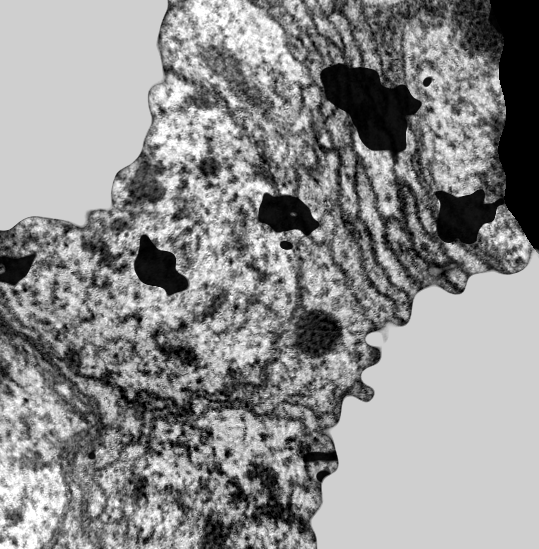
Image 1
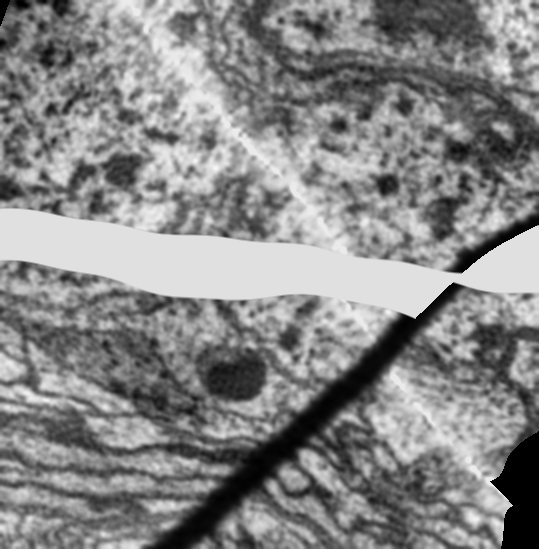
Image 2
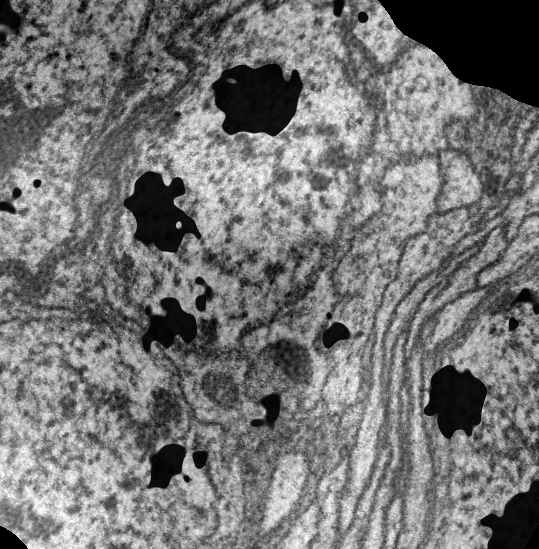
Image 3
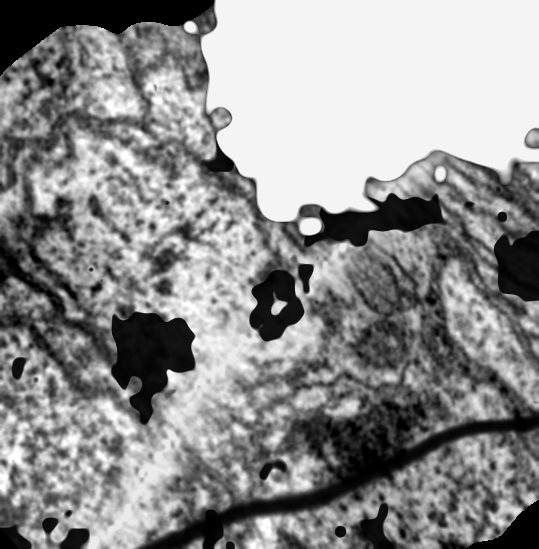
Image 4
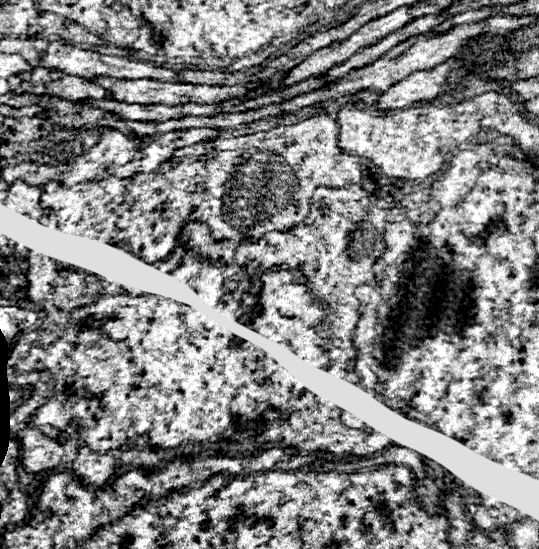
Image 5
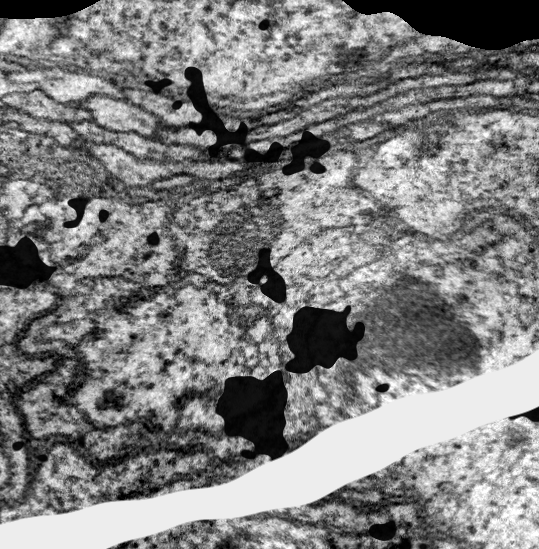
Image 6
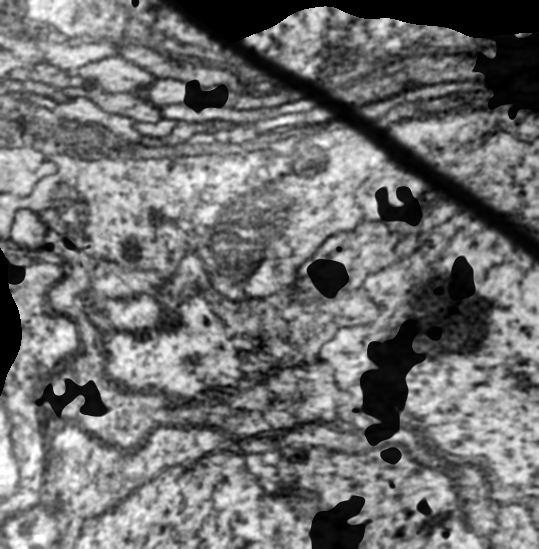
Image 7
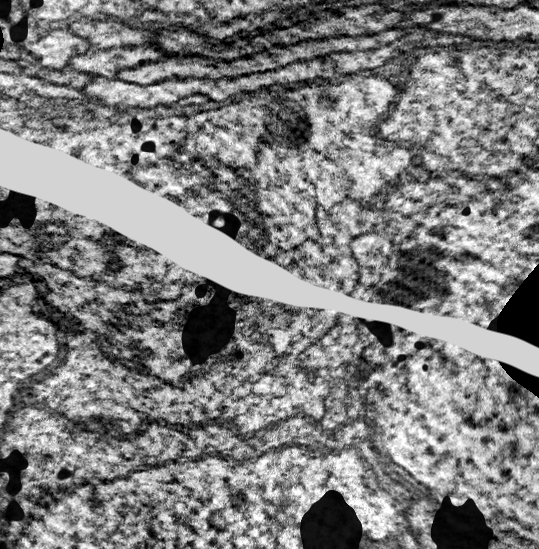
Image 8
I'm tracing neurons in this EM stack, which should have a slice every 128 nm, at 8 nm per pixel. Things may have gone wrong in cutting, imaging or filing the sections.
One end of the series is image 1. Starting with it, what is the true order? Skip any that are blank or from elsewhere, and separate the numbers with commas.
1, 2, 3, 4, 5, 6, 7, 8

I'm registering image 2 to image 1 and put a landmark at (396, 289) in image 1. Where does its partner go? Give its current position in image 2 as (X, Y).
(226, 450)

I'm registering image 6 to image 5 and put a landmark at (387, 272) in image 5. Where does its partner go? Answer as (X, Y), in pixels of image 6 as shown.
(362, 295)

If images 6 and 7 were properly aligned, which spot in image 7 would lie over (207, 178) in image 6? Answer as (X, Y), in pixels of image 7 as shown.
(227, 142)

